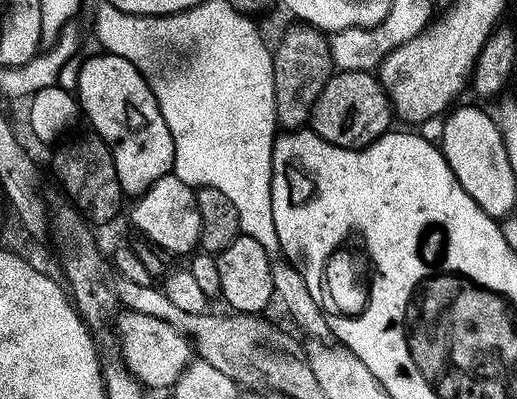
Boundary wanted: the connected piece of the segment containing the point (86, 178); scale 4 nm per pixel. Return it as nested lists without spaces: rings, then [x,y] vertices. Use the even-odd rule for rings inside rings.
[[[87,135],[59,145],[61,148],[52,156],[52,172],[61,190],[72,199],[71,207],[89,225],[97,226],[110,223],[119,214],[124,200],[126,204],[126,194],[118,182],[118,170],[114,170],[112,149],[100,136]]]

